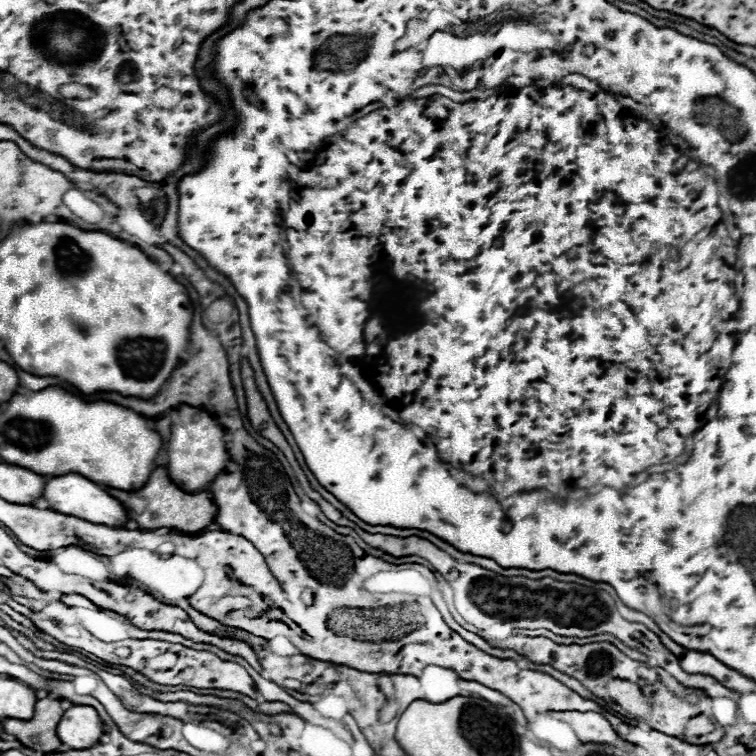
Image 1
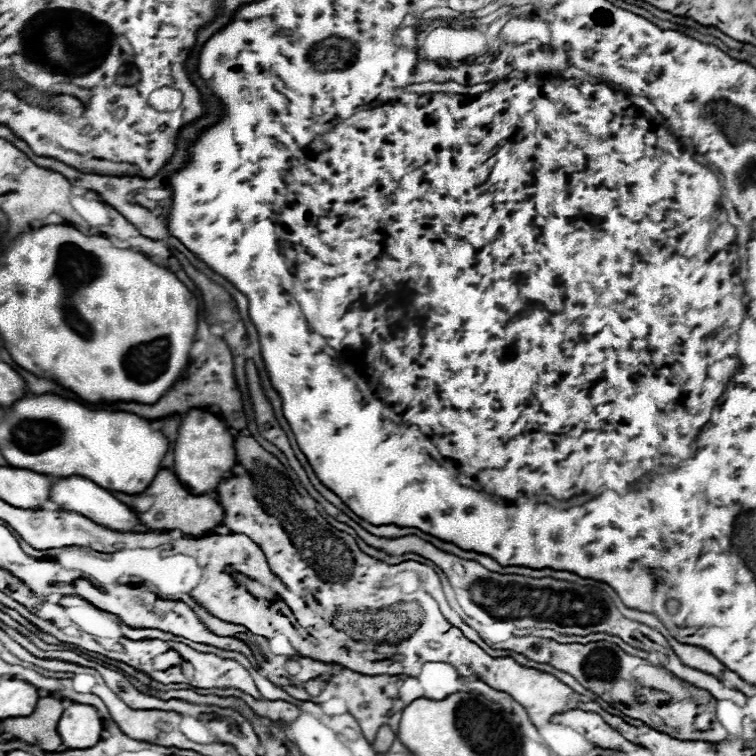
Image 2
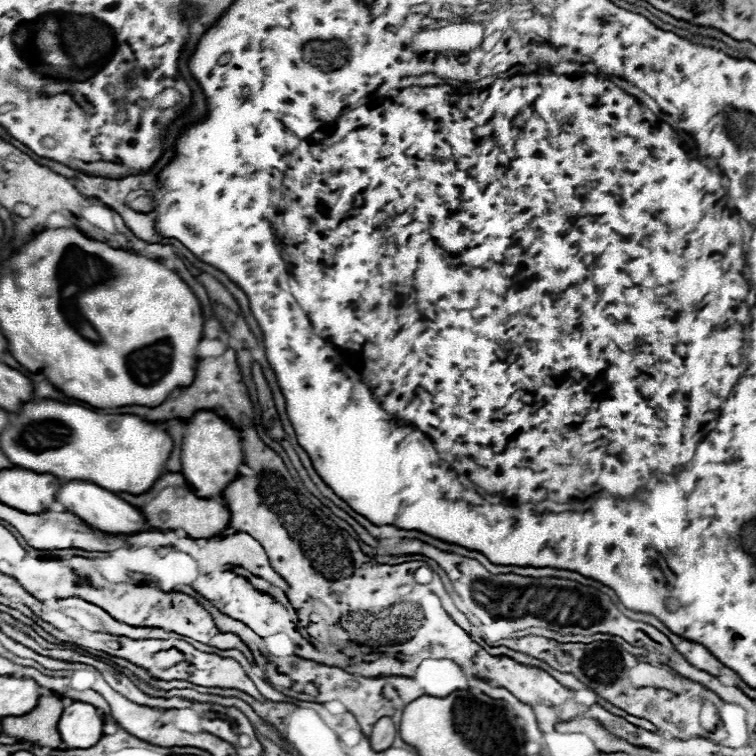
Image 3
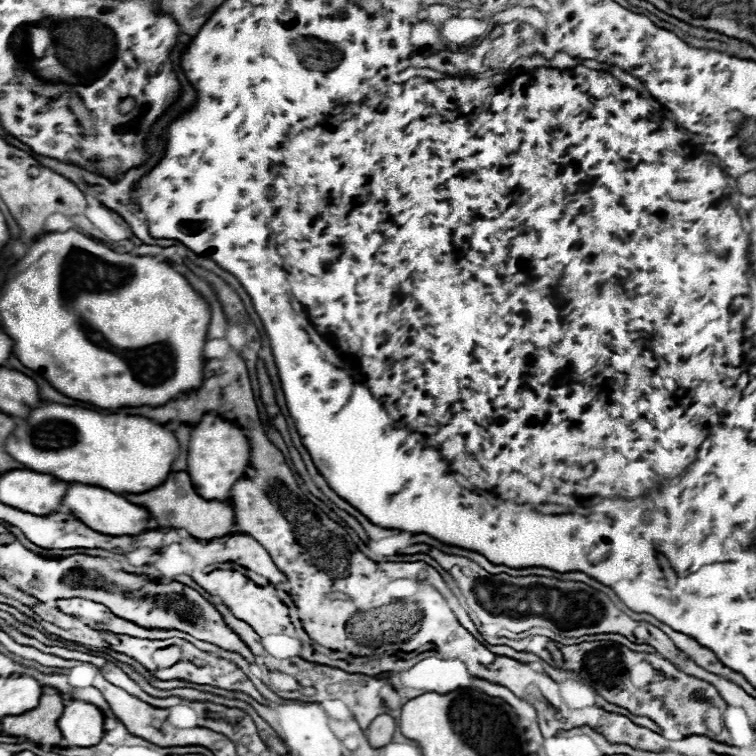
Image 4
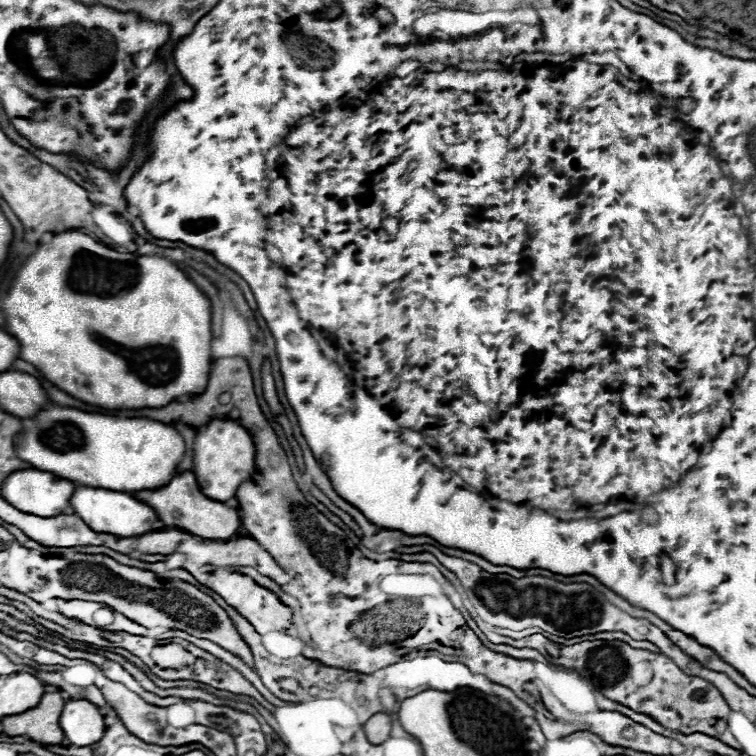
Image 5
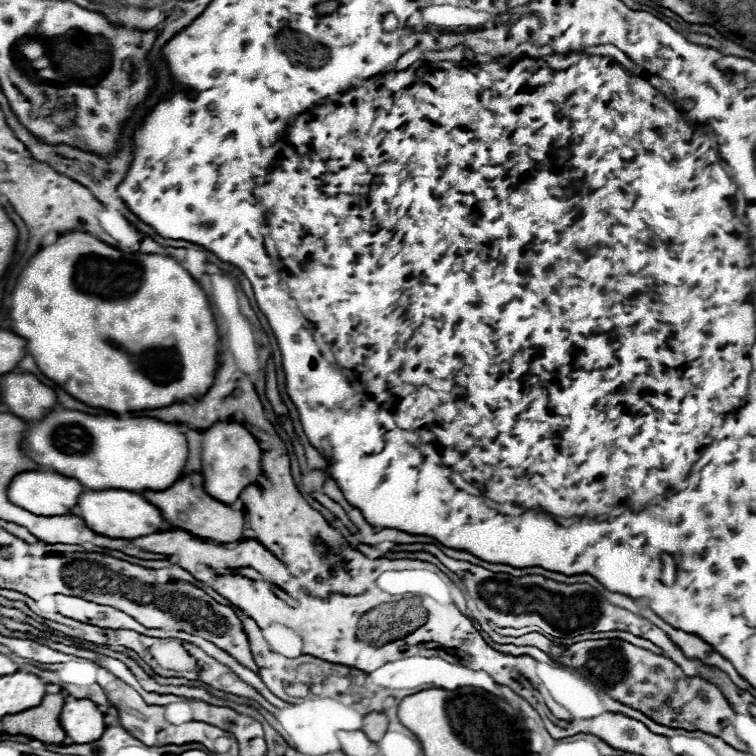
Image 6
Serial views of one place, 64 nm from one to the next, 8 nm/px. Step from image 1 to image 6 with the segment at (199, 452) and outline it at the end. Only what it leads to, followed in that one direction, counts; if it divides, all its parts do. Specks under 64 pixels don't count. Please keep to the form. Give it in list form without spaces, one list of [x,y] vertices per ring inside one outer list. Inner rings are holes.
[[[218,422],[204,430],[202,436],[204,488],[212,498],[224,504],[232,504],[238,500],[246,486],[258,484],[258,476],[262,476],[262,448],[258,446],[258,440],[242,424],[236,422]]]

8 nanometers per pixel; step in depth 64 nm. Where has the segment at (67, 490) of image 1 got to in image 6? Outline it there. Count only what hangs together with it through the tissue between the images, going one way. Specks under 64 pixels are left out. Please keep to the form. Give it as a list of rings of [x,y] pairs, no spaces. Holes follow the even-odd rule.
[[[84,490],[78,500],[78,508],[88,528],[100,532],[102,536],[120,536],[130,540],[154,532],[164,532],[168,528],[166,520],[162,518],[162,512],[154,504],[144,500],[142,494],[128,490]]]

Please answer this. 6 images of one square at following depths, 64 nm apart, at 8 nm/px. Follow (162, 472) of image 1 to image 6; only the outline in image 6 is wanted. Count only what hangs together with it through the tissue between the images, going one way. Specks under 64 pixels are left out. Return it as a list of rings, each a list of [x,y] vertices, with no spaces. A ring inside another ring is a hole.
[[[198,472],[180,478],[178,482],[174,482],[170,488],[166,488],[162,492],[146,490],[142,494],[150,504],[156,504],[156,508],[160,508],[164,520],[176,528],[188,530],[200,538],[210,538],[216,542],[240,542],[244,538],[244,530],[246,530],[244,512],[232,510],[228,504],[222,504],[222,502],[214,500],[212,496],[208,496],[208,492],[204,490],[204,476]]]

